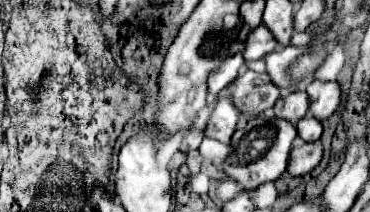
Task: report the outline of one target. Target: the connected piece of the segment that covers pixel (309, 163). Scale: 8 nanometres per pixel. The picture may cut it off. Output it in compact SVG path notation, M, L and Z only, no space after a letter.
M302 141L292 149L288 173L294 177L306 175L320 163L320 159L322 159L322 143L320 141L312 141L312 143Z

